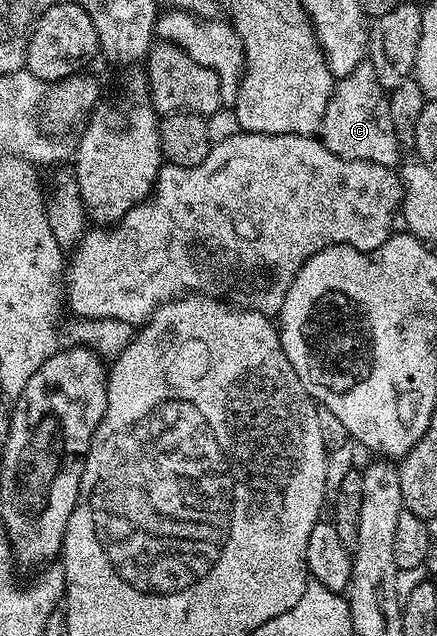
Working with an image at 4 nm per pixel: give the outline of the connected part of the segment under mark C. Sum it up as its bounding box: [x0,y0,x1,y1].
[318,62,402,167]

